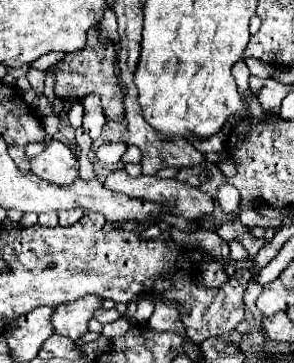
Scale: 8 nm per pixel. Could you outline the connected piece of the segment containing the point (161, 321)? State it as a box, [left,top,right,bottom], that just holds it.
[149,299,185,337]

